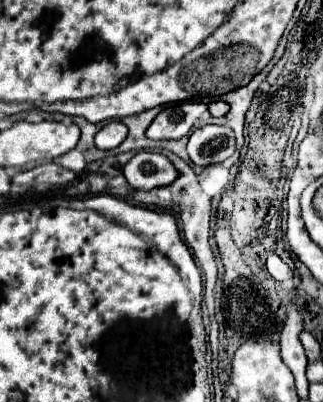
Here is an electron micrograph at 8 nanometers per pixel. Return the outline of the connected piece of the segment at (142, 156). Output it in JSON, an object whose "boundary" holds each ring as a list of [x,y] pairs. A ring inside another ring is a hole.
{"boundary":[[[139,151],[125,167],[123,173],[133,189],[155,189],[163,185],[171,185],[177,179],[177,169],[173,169],[171,161],[161,153]]]}

